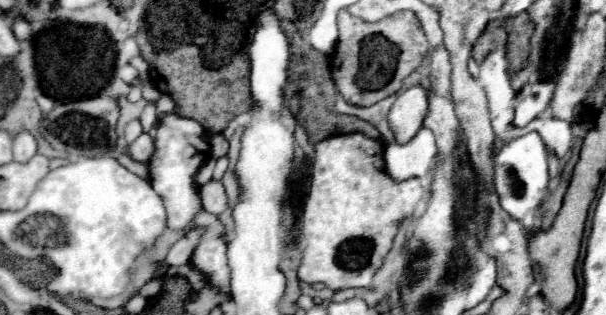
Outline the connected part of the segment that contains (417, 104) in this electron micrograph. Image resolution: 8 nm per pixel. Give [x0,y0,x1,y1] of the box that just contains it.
[387,85,427,143]

